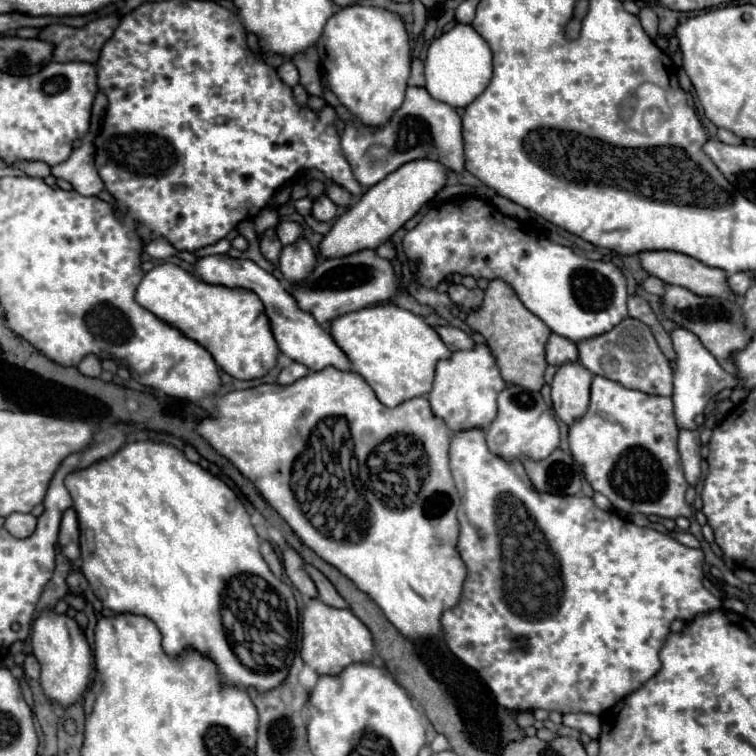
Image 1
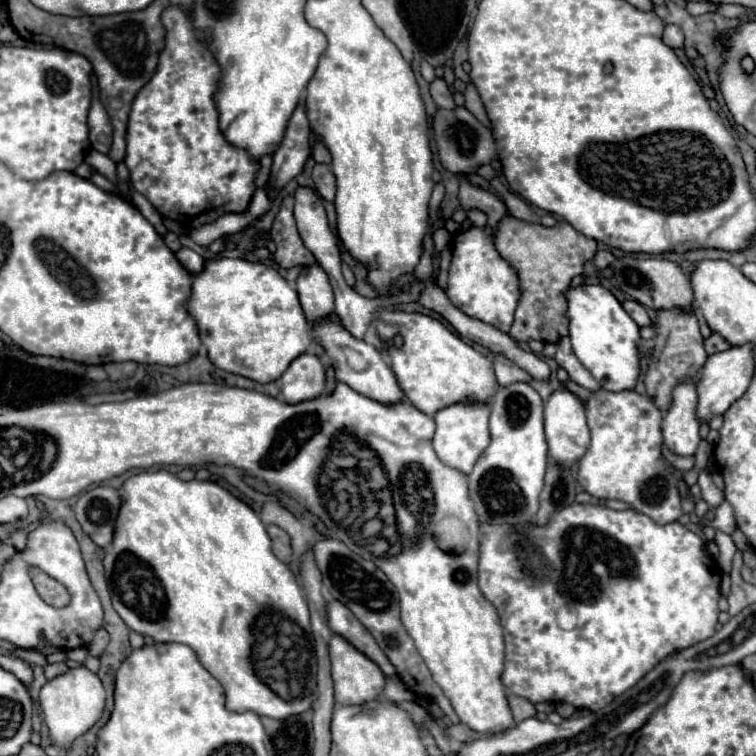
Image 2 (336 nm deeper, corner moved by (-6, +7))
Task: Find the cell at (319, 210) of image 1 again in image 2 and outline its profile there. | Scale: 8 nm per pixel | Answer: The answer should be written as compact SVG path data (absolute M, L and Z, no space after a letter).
M315 165L315 169L313 169L313 183L315 183L317 193L325 201L333 203L337 187L335 187L335 181L333 181L333 171L327 165Z

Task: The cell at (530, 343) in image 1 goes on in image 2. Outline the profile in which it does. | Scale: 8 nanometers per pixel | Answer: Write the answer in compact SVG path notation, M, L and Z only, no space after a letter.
M505 215L499 223L495 237L495 247L499 255L517 271L519 275L519 305L515 311L515 323L511 327L511 337L517 341L543 341L557 343L567 335L565 313L565 289L569 283L583 273L583 267L597 253L597 241L577 233L569 223L557 223L555 227L543 227L535 223L519 221Z

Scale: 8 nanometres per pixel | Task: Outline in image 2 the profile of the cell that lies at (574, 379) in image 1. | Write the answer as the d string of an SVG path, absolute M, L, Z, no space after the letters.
M559 387L553 391L549 401L545 403L545 437L549 445L549 455L557 463L575 463L583 457L589 447L589 427L587 427L587 411L581 397L571 393L567 387Z

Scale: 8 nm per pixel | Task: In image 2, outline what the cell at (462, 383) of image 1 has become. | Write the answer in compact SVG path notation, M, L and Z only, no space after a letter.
M461 401L447 405L435 413L437 431L433 437L433 449L437 457L463 473L471 473L477 457L485 451L485 445L489 445L489 409L491 405L485 401Z

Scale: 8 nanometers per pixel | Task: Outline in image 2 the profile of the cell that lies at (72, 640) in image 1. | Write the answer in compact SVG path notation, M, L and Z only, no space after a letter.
M79 665L47 681L39 693L39 703L53 743L57 747L69 747L73 739L83 735L89 727L99 721L105 707L105 689L97 673L89 671L85 665Z

